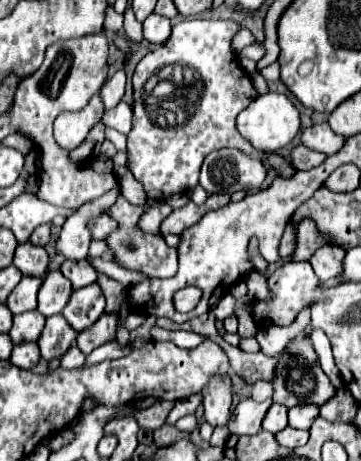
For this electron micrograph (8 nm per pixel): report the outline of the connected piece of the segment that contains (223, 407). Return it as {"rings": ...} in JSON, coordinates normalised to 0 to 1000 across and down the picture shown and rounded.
{"rings":[[[590,816],[590,824],[562,842],[557,855],[562,855],[568,911],[590,928],[623,924],[634,911],[634,885],[640,885],[640,820]]]}

